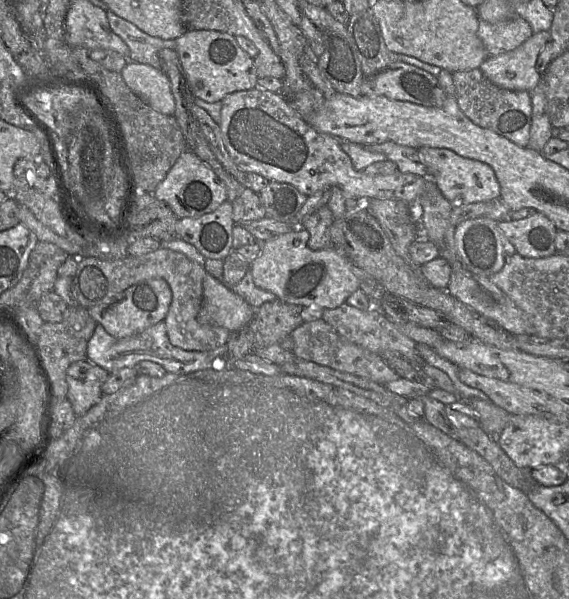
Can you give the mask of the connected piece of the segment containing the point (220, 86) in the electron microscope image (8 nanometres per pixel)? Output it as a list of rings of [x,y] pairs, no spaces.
[[[187,30],[176,41],[176,51],[194,97],[215,103],[231,93],[257,87],[254,59],[240,47],[235,36],[216,30]]]

